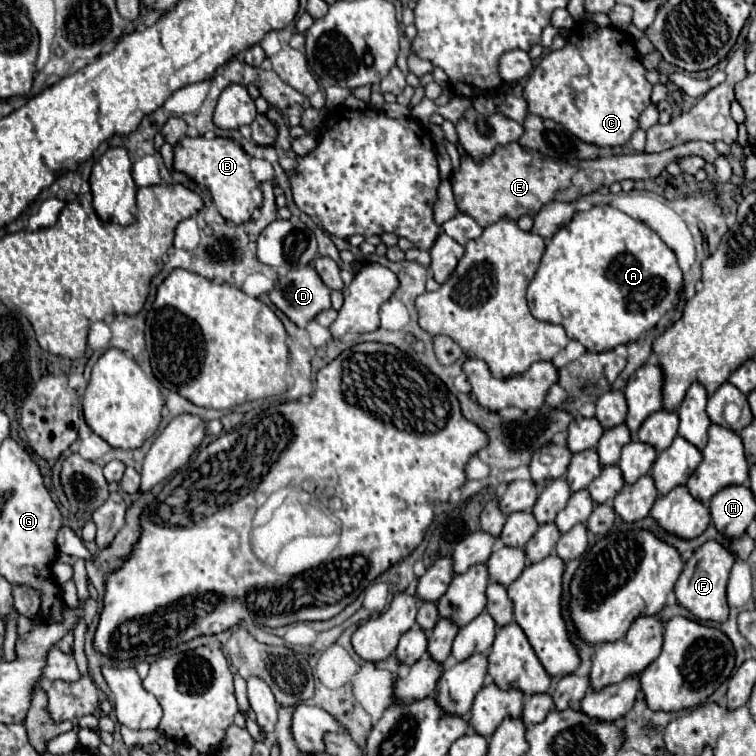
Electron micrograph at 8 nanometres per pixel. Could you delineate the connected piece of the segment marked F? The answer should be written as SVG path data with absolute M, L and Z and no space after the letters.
M708 540L704 542L692 558L686 562L684 572L680 574L676 582L676 598L678 602L688 608L698 620L714 620L714 622L724 622L728 618L728 602L726 602L726 582L728 574L732 568L732 562L736 556L718 540Z

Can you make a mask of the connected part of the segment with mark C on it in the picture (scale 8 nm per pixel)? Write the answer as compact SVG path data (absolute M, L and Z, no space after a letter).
M578 22L562 50L554 50L530 74L524 98L532 114L554 120L576 138L596 146L626 144L638 128L638 116L650 104L652 84L644 78L644 66L634 40L618 28L600 28L594 22Z

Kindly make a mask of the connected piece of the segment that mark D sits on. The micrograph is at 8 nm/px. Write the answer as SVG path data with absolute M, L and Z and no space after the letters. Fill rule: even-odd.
M302 266L276 280L270 290L270 300L298 328L306 328L318 312L330 308L330 290L312 266Z

